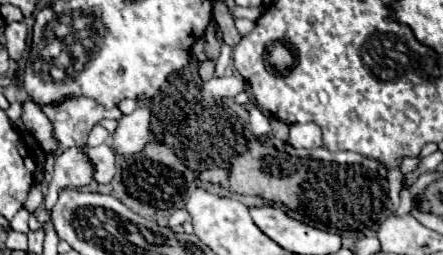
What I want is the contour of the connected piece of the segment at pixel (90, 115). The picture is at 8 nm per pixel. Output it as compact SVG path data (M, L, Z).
M67 96L57 104L41 106L41 110L55 128L55 136L59 140L57 154L71 146L85 146L87 134L99 120L121 116L117 108L107 110L87 96Z

